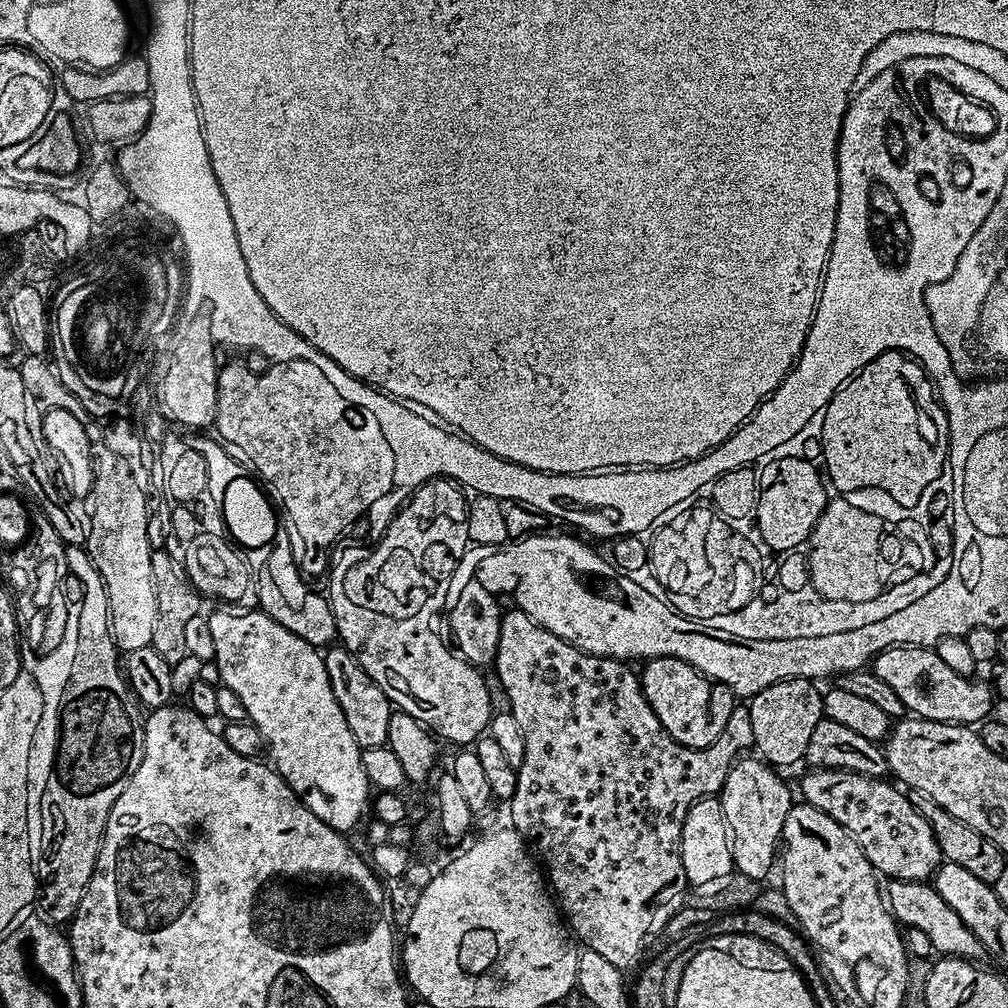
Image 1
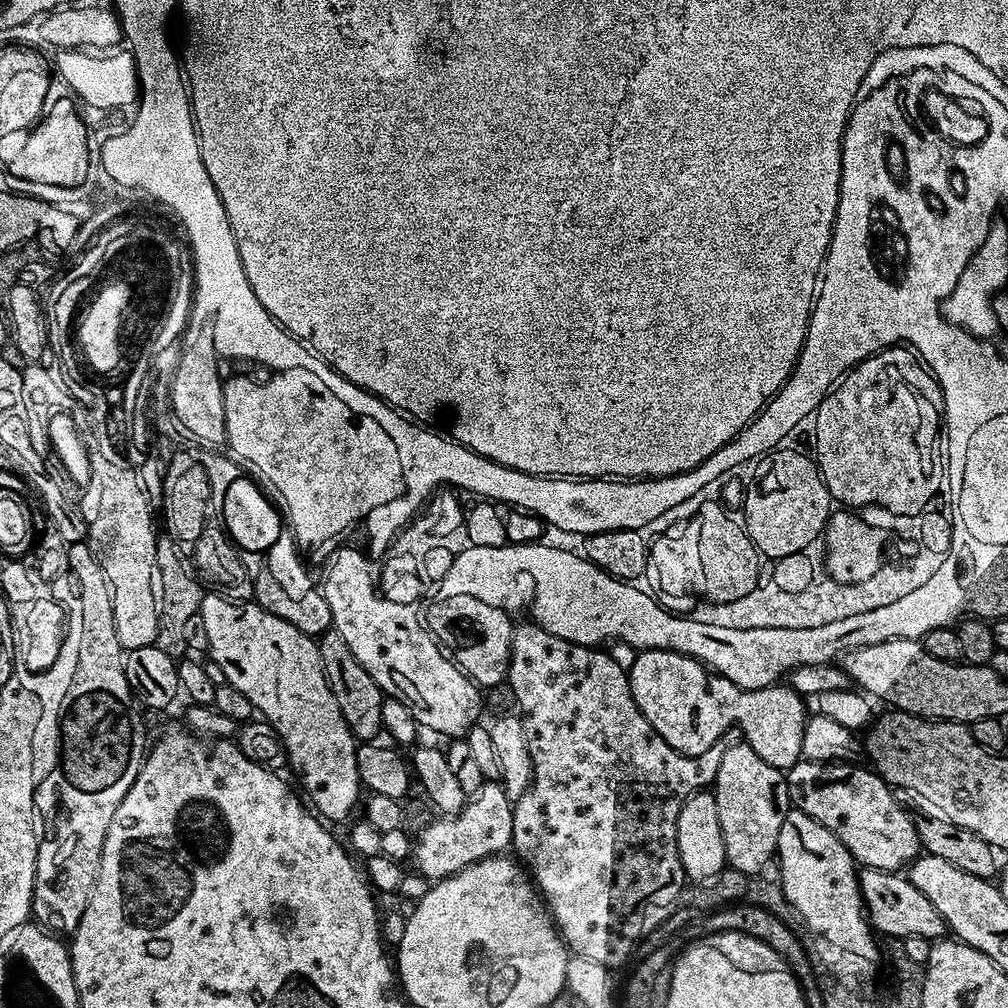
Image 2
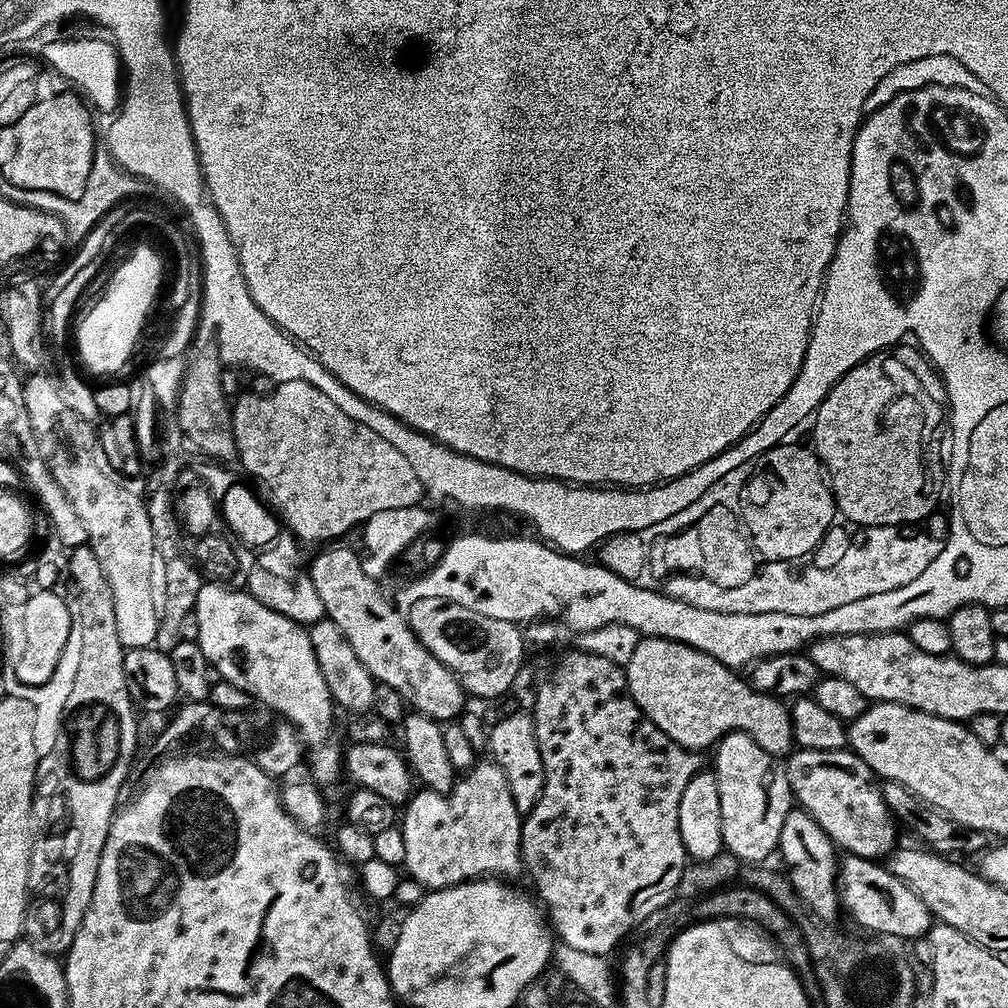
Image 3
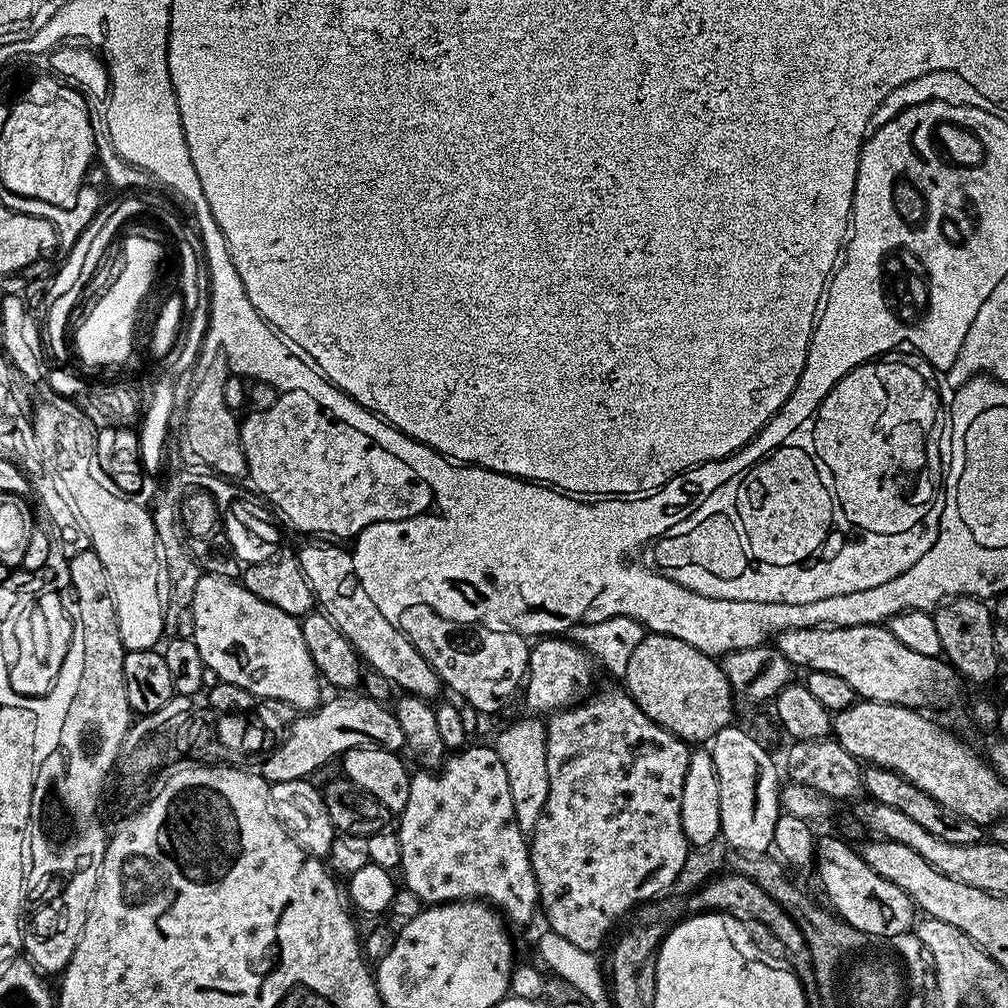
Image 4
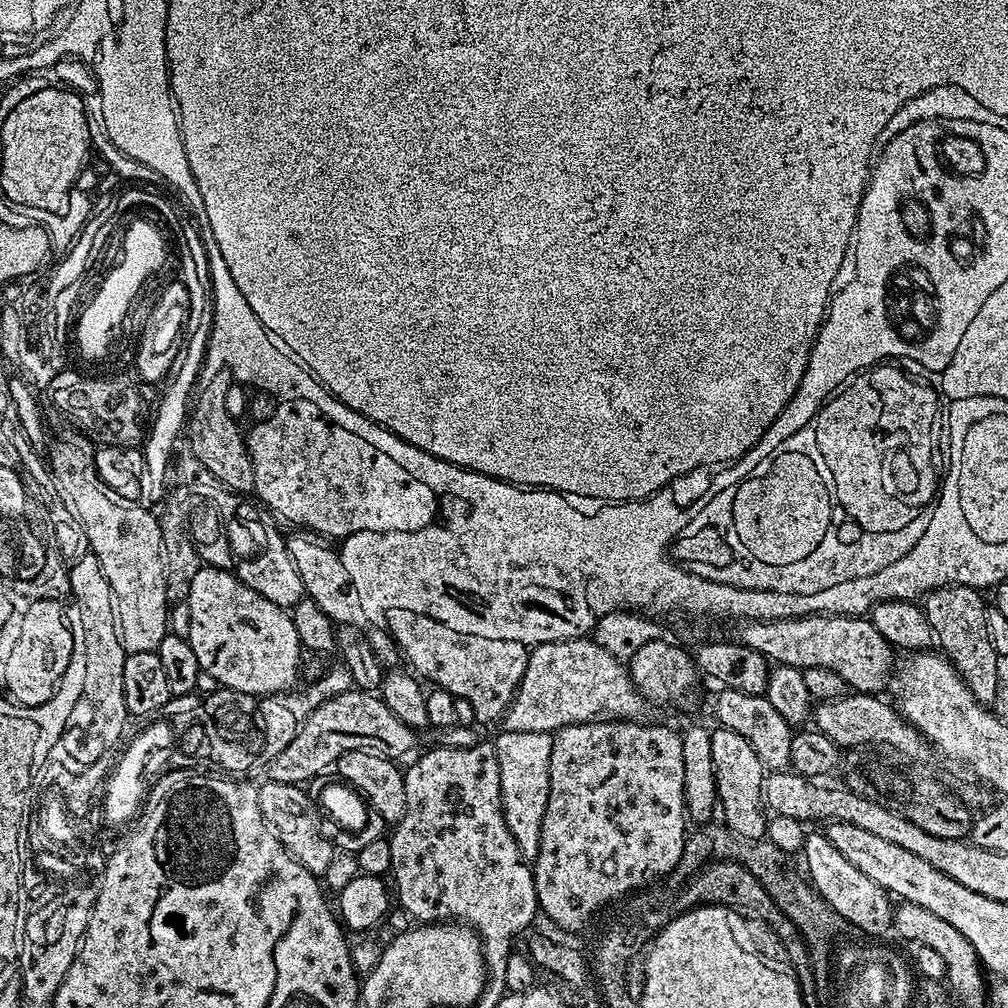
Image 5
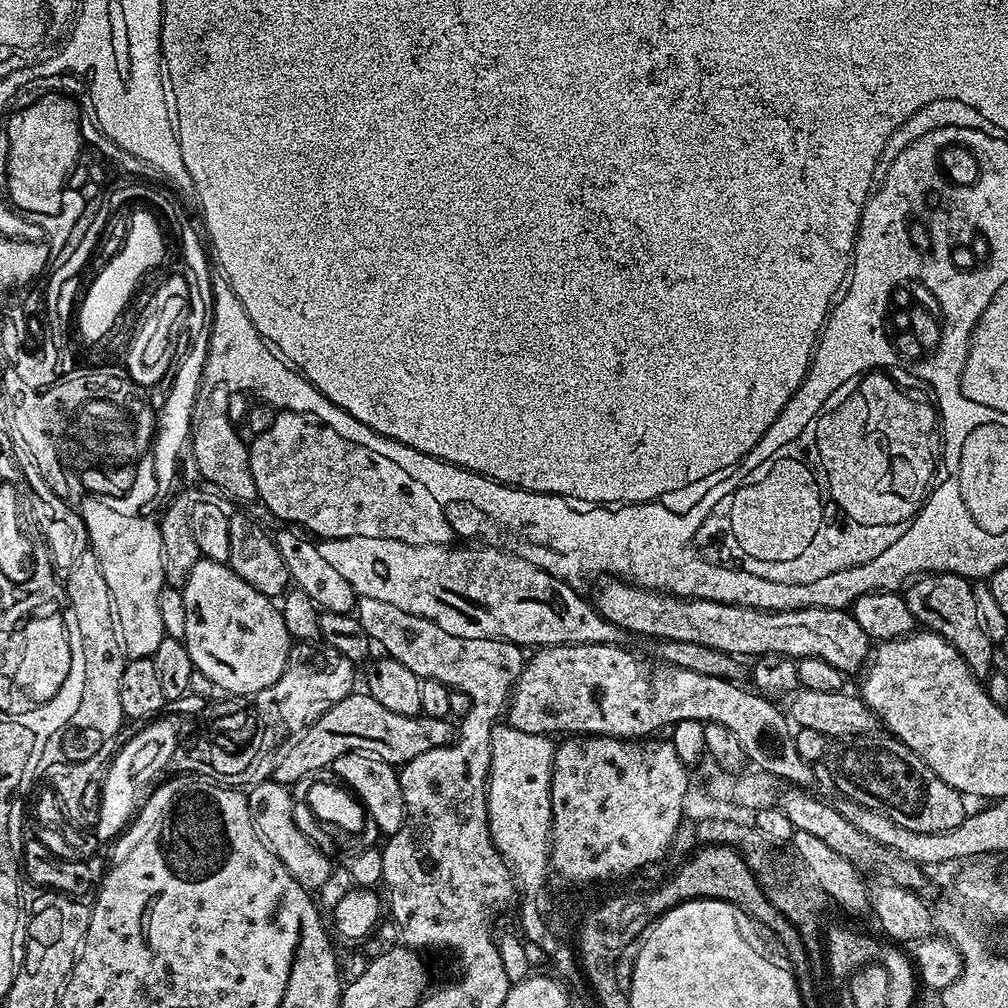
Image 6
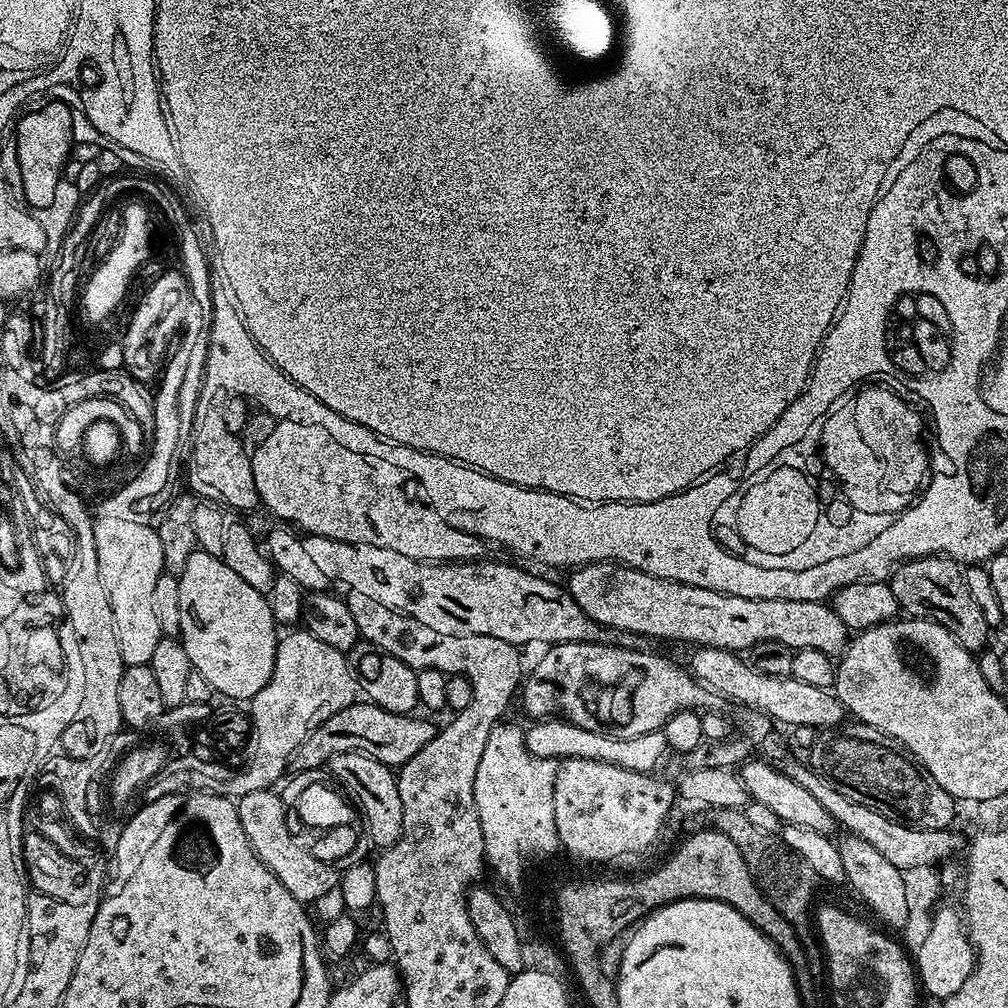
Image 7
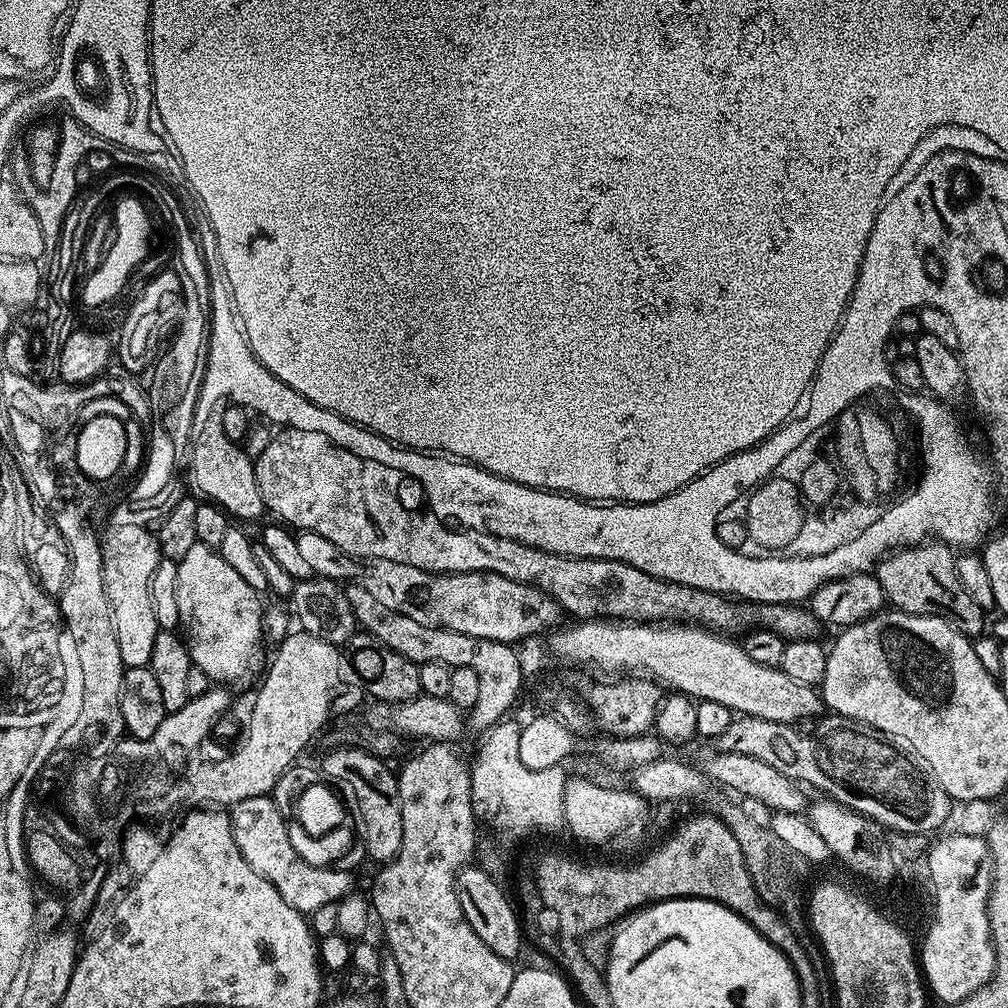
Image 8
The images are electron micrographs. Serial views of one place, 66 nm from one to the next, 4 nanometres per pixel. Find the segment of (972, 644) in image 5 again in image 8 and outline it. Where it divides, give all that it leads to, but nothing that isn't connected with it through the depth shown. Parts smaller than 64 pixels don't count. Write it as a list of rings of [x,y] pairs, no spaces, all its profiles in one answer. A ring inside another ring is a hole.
[[[932,538],[927,542],[921,542],[911,546],[901,546],[887,553],[887,555],[875,565],[874,575],[876,575],[878,582],[882,586],[885,601],[887,601],[893,609],[901,612],[913,612],[919,616],[937,616],[953,624],[963,636],[969,638],[975,638],[985,631],[985,609],[980,608],[978,602],[974,602],[974,598],[970,598],[970,594],[966,594],[966,590],[958,578],[956,556],[949,545]]]

